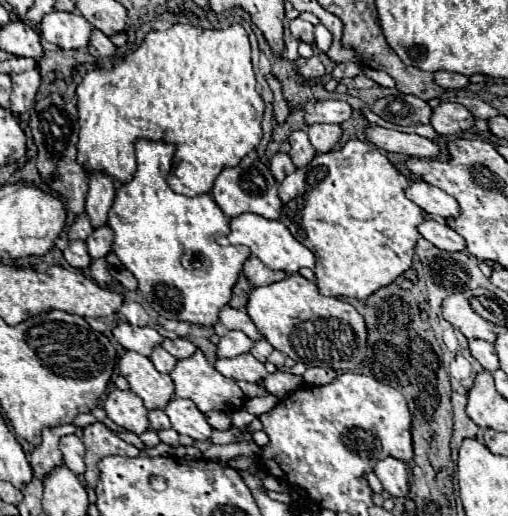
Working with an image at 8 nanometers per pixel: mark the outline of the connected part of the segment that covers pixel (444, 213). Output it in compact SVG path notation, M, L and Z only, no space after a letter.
M410 180L408 188L406 188L406 196L418 204L424 212L434 214L434 216L442 216L442 218L450 218L450 216L458 216L460 208L458 202L442 192L438 186L432 186L424 180Z

